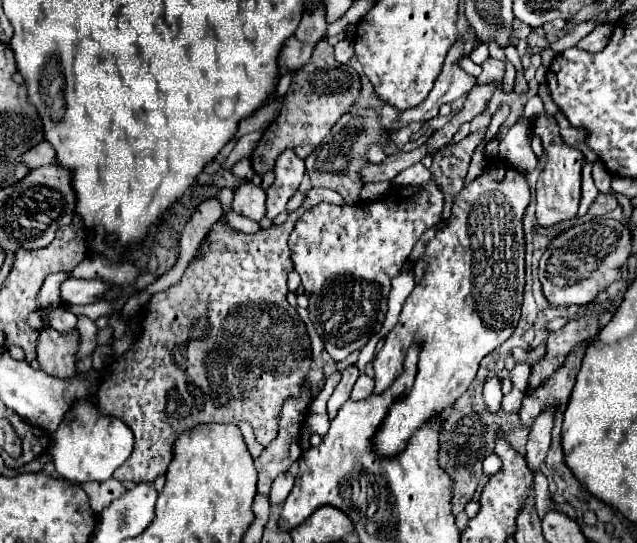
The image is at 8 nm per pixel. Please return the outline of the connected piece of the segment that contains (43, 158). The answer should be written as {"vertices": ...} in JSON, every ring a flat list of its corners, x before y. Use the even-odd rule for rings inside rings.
{"vertices":[[42,142,36,148,32,148,30,152,26,152,22,156,22,162,28,164,30,168,40,168,46,164,52,164,56,160,56,150,52,152,52,144,50,142]]}

